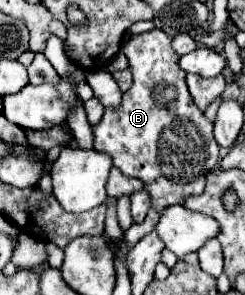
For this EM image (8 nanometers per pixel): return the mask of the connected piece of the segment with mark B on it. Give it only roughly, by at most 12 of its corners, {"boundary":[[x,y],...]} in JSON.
{"boundary":[[161,29],[123,53],[133,85],[93,127],[93,149],[141,179],[151,209],[203,193],[219,161]]}

